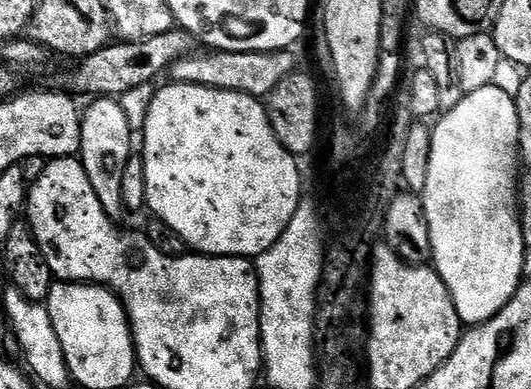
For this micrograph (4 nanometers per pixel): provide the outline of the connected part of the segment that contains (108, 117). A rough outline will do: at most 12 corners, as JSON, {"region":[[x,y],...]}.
{"region":[[116,97],[84,107],[79,161],[103,204],[123,214],[133,126]]}

